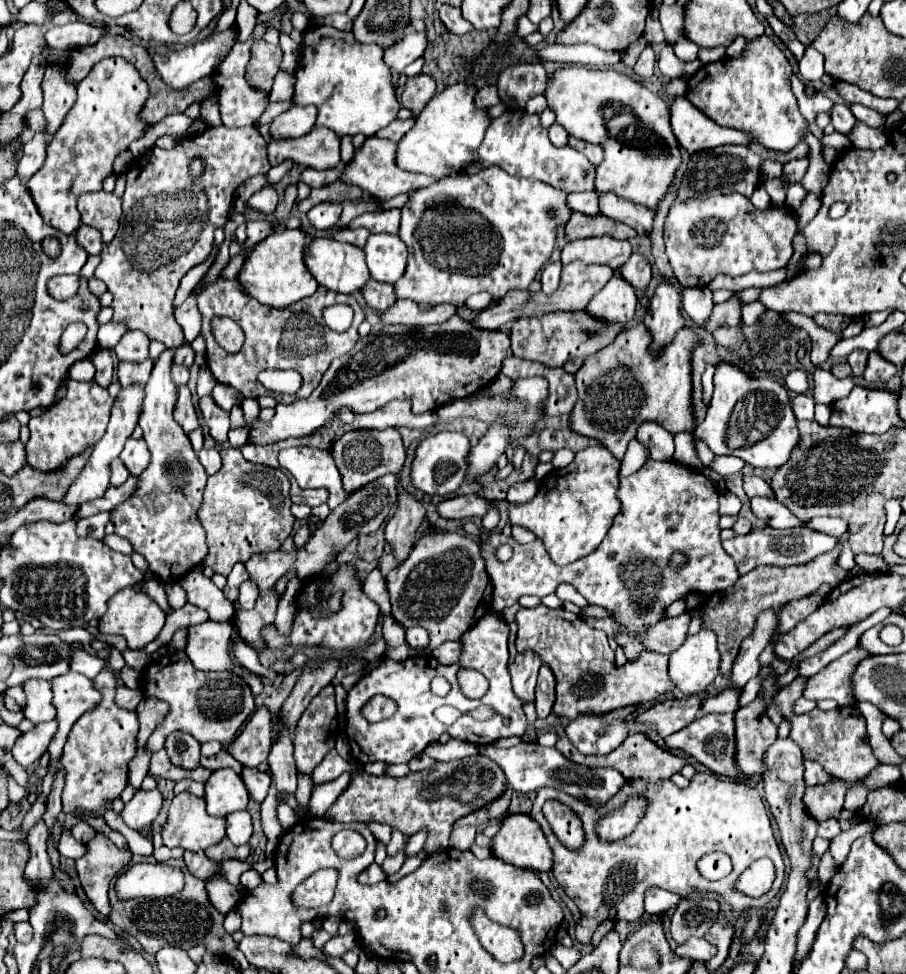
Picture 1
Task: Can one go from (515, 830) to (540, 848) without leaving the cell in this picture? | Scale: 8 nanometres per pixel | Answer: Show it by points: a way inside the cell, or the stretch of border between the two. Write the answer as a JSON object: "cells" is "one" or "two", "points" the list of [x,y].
{"cells":"one","points":[[526,841]]}

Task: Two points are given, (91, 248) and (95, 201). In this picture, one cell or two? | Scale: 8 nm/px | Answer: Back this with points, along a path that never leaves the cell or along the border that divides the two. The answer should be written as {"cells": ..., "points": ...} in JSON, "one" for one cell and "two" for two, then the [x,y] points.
{"cells":"two","points":[[82,224],[88,225],[89,227],[97,228],[102,233],[102,240],[104,244]]}

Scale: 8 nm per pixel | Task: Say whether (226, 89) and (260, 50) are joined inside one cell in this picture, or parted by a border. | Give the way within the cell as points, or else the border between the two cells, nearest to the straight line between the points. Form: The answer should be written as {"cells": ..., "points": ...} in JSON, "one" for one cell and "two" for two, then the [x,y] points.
{"cells":"two","points":[[258,36],[250,48],[250,59],[245,69],[245,79],[252,87],[252,90],[269,92]]}

